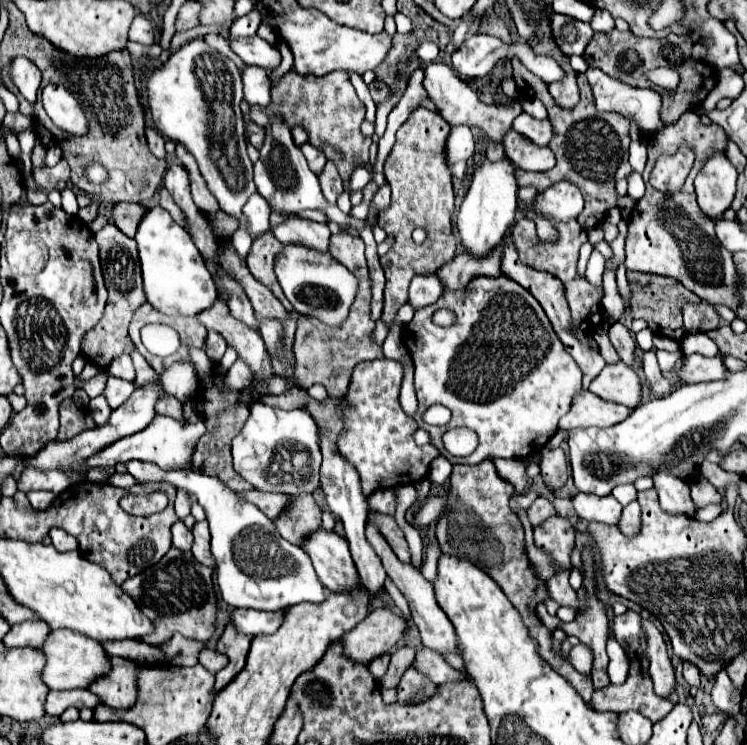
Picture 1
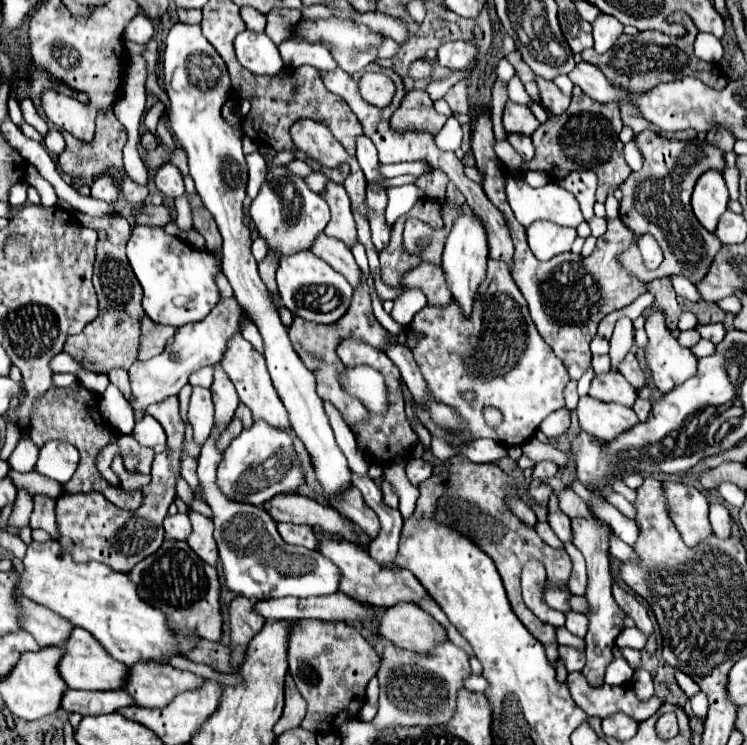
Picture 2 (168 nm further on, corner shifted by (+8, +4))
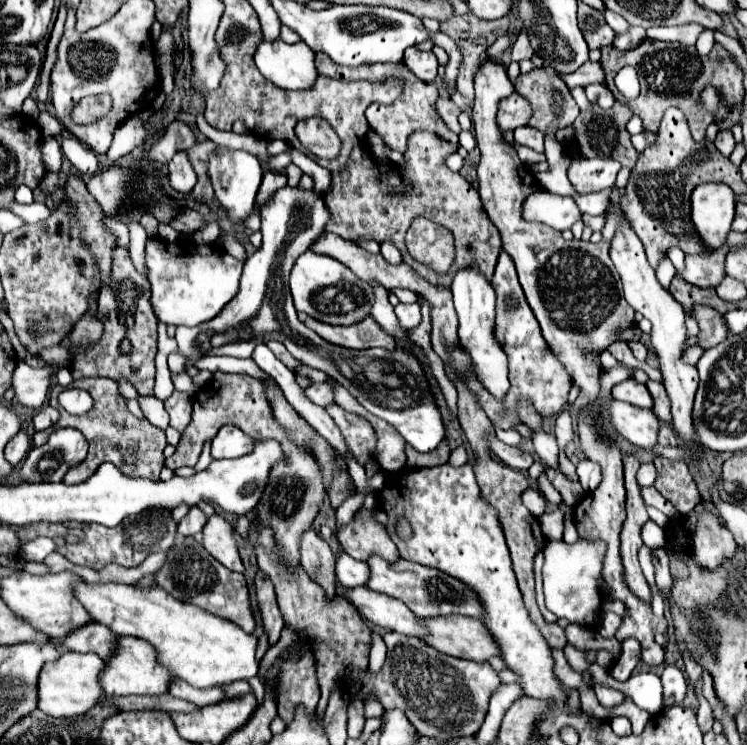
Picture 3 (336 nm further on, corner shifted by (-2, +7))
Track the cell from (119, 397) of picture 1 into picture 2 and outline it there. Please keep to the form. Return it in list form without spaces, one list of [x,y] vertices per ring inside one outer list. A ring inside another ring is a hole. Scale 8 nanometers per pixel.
[[[108,384],[104,394],[100,396],[100,412],[104,420],[114,426],[122,434],[130,434],[132,426],[136,422],[132,410],[128,410],[128,400],[122,396],[122,392],[114,386]]]

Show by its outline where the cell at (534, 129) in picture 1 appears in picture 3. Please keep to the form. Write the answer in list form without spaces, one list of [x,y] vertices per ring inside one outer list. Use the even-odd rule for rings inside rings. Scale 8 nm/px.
[[[518,93],[506,97],[498,103],[496,121],[502,131],[522,127],[528,123],[528,119],[530,119],[530,105]]]

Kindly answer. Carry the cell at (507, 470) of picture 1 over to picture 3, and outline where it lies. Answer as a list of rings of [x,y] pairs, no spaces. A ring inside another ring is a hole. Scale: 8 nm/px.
[[[527,489],[522,494],[522,501],[534,517],[540,517],[545,512],[547,501],[538,490]]]

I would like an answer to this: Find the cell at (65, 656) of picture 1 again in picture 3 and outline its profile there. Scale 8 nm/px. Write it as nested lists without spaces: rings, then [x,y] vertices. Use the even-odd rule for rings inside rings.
[[[120,637],[116,653],[106,659],[106,669],[100,675],[100,683],[108,697],[118,695],[162,695],[168,691],[174,673],[158,663],[156,649],[138,637]]]

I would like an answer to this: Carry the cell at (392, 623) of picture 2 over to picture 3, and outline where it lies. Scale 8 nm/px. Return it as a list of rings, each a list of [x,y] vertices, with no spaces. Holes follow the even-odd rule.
[[[448,615],[422,619],[422,625],[430,631],[424,641],[440,653],[470,661],[488,661],[490,657],[500,655],[500,645],[480,619]]]

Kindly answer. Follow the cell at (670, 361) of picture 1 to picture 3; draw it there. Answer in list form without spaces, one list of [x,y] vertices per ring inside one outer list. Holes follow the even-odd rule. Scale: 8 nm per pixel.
[[[694,305],[692,311],[694,311],[692,317],[698,321],[698,327],[700,327],[698,343],[696,343],[698,347],[710,349],[730,337],[730,329],[726,325],[726,319],[716,309],[704,307],[704,305]]]

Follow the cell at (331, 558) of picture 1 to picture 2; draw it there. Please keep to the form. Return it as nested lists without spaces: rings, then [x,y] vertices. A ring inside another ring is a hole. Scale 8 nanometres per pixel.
[[[322,536],[316,544],[316,552],[320,552],[324,558],[332,560],[332,564],[338,566],[338,570],[340,570],[338,590],[344,592],[346,596],[362,602],[362,604],[370,604],[370,606],[378,606],[378,608],[390,608],[396,602],[408,602],[408,600],[416,604],[420,598],[428,596],[412,572],[402,570],[402,568],[394,570],[388,566],[380,566],[368,554],[364,554],[364,550],[356,550],[356,546],[352,546],[350,542]]]

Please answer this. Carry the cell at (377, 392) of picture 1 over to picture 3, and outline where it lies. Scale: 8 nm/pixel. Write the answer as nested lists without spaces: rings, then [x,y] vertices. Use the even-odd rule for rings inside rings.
[[[298,313],[298,317],[304,325],[308,325],[312,331],[316,331],[322,339],[326,339],[334,345],[342,345],[348,349],[384,347],[388,351],[392,351],[396,347],[394,337],[390,337],[386,331],[382,331],[382,327],[372,317],[364,319],[362,323],[354,325],[354,327],[334,327],[328,323],[320,323],[306,313]]]

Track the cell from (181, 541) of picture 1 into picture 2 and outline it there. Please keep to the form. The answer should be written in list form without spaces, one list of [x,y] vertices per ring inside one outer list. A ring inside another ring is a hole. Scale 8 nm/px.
[[[188,514],[166,516],[164,530],[166,530],[166,538],[170,538],[170,540],[186,540],[188,534],[190,534],[190,530],[192,530]]]

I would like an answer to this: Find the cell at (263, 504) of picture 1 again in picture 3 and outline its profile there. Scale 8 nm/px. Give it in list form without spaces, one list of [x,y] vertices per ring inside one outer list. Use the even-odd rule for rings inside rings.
[[[376,509],[364,511],[362,515],[354,517],[350,525],[338,529],[338,541],[342,549],[354,559],[366,561],[368,557],[378,555],[388,563],[396,563],[400,559],[400,553],[388,537],[384,525],[374,521],[374,511]]]

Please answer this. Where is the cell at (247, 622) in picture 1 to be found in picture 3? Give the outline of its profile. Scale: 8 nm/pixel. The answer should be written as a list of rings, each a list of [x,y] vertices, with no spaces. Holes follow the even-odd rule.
[[[368,587],[348,589],[346,599],[360,611],[366,621],[374,625],[410,637],[426,635],[426,627],[420,625],[420,619],[398,599],[392,599],[384,593],[374,593]]]

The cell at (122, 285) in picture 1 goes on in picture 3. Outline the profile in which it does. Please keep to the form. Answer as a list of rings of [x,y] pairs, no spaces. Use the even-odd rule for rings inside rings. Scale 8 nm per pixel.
[[[128,249],[114,251],[112,281],[102,289],[100,313],[104,319],[102,339],[90,351],[78,355],[72,365],[74,379],[80,377],[108,377],[128,379],[140,395],[154,395],[156,357],[156,315],[150,305],[150,283],[142,277],[130,259]]]

